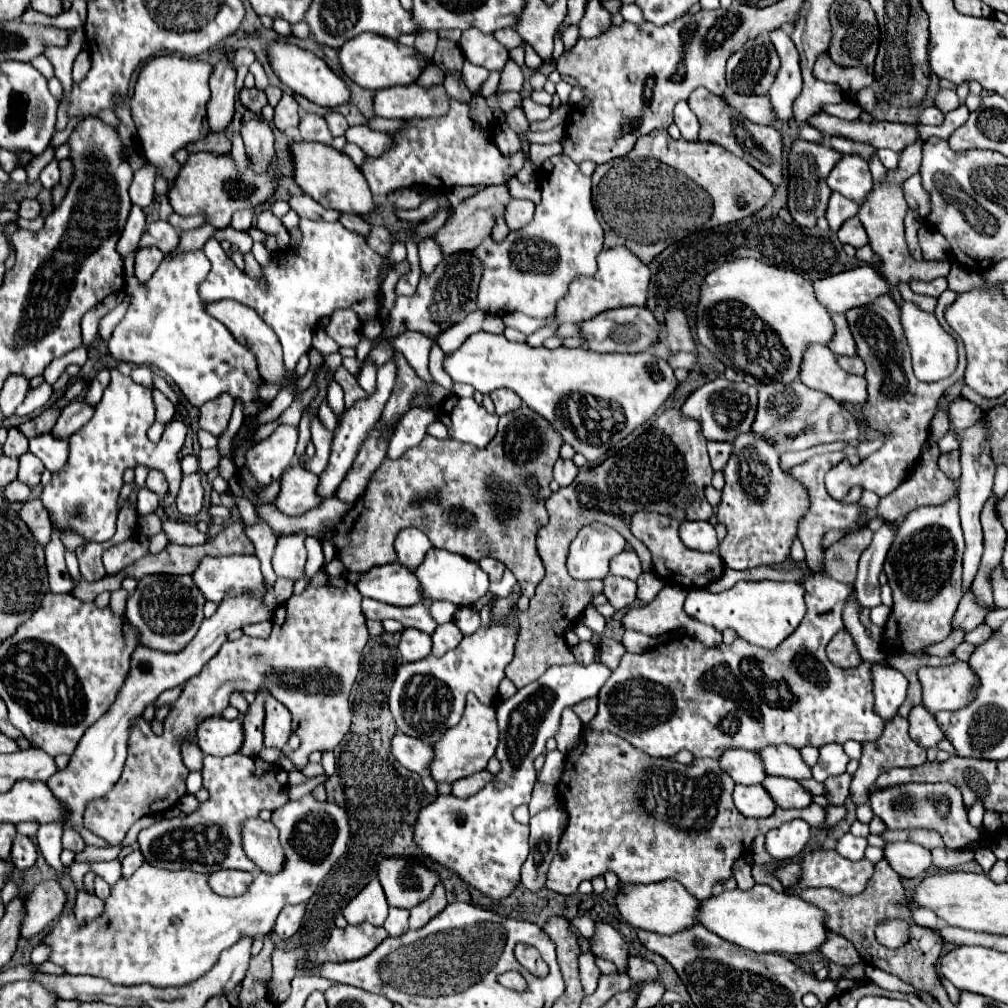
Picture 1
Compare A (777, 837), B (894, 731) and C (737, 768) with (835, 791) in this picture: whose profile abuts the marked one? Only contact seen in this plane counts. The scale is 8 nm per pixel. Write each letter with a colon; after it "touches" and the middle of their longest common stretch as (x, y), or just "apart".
A: apart
B: touches (849, 785)
C: apart

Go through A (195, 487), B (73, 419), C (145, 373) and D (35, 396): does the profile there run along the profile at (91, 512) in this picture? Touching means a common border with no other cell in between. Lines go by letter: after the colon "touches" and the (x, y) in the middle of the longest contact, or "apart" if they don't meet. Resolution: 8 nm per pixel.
A: touches (178, 488)
B: touches (85, 423)
C: touches (139, 383)
D: apart

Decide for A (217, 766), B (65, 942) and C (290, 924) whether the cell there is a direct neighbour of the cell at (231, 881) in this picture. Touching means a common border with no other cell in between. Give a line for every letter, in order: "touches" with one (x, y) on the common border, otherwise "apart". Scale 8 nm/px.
A: touches (232, 869)
B: touches (229, 896)
C: apart

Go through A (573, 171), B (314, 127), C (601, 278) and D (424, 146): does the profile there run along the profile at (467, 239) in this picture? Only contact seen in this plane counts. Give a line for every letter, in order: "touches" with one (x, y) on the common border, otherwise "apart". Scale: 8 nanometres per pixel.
A: touches (481, 241)
B: apart
C: apart
D: touches (495, 184)

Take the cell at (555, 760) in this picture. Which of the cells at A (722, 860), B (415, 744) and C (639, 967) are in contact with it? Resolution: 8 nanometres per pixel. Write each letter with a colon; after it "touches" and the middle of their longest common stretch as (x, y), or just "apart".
A: touches (563, 769)
B: apart
C: apart

